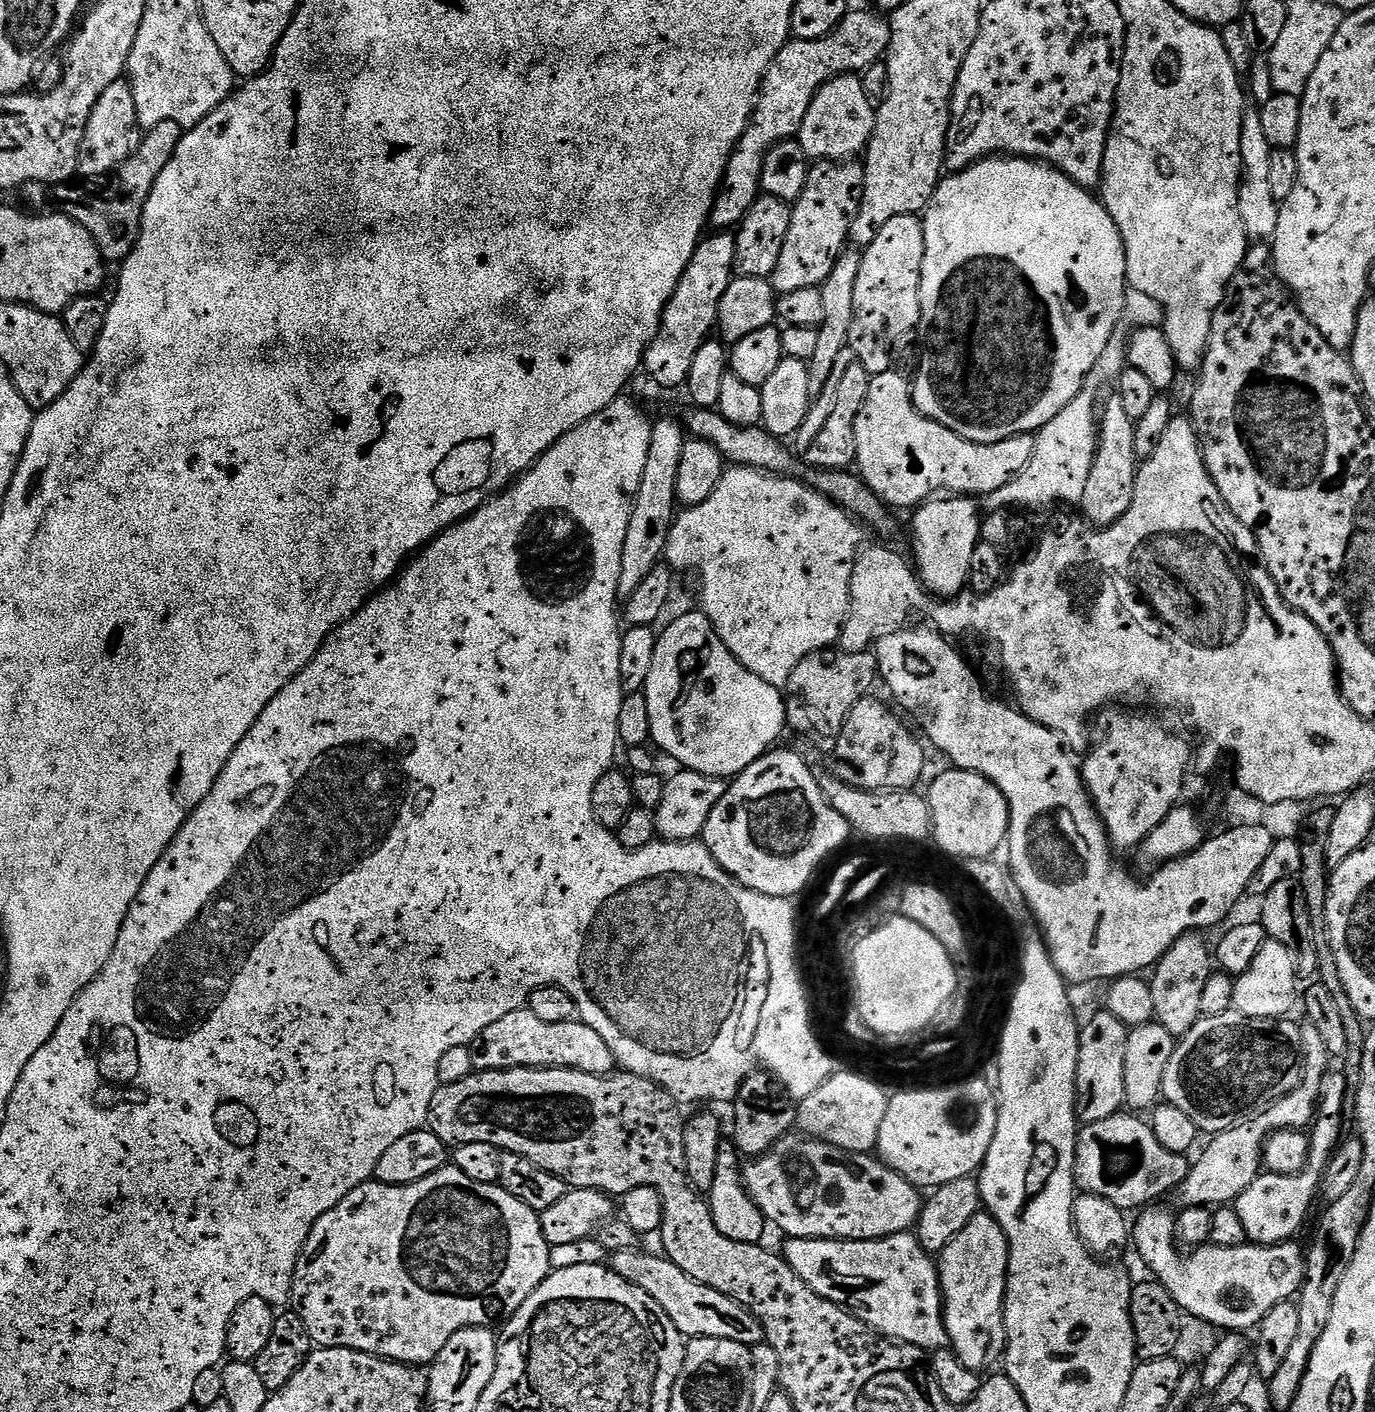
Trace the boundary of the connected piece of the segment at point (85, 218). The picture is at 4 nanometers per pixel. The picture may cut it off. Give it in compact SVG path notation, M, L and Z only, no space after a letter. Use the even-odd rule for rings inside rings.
M158 122L158 126L143 133L135 154L115 170L80 182L84 184L69 182L55 185L51 189L51 199L56 199L56 204L60 207L57 209L74 222L78 222L92 235L105 261L122 262L134 250L140 237L146 202L150 198L156 179L162 174L162 170L166 170L166 162L174 158L178 142L184 133L185 129L178 122Z

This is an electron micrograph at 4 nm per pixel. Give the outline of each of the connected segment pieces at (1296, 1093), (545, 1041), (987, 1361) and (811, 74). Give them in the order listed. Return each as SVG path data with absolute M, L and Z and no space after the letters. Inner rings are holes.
M1308 1026L1308 1028L1303 1029L1302 1047L1304 1049L1304 1073L1298 1082L1298 1086L1294 1086L1294 1090L1290 1090L1290 1094L1278 1098L1264 1111L1256 1113L1251 1118L1245 1118L1226 1130L1215 1133L1209 1139L1212 1141L1205 1146L1204 1153L1197 1160L1194 1160L1194 1163L1188 1169L1188 1177L1179 1186L1178 1197L1180 1196L1181 1205L1184 1208L1231 1205L1246 1190L1246 1186L1250 1186L1256 1181L1256 1177L1261 1175L1264 1163L1264 1145L1267 1144L1268 1139L1275 1132L1284 1132L1288 1128L1307 1129L1317 1119L1320 1100L1324 1095L1324 1079L1328 1077L1330 1071L1328 1047L1322 1038L1322 1034L1318 1034L1315 1026Z
M527 1007L498 1018L482 1030L480 1039L472 1048L474 1069L493 1072L499 1068L577 1068L595 1076L607 1076L617 1067L612 1048L594 1030L579 1019L570 1022L542 1022L538 1014L528 1011Z
M980 1211L966 1230L938 1256L940 1295L944 1298L944 1325L951 1351L975 1372L987 1373L1001 1363L1008 1350L1004 1325L1004 1295L1008 1289L1008 1236L995 1216Z
M849 11L844 20L830 34L820 40L789 39L784 49L774 58L770 70L764 76L760 99L752 121L746 126L742 138L736 143L730 162L724 171L722 191L712 207L711 227L716 230L732 230L750 214L750 206L762 194L762 172L766 156L778 142L799 137L802 118L814 102L814 94L835 76L863 73L863 68L876 64L888 55L892 31L879 11Z

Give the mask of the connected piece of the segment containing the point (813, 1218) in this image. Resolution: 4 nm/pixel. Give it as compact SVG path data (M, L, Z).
M793 1130L787 1136L775 1144L770 1152L763 1152L761 1156L749 1159L742 1168L744 1174L744 1184L748 1187L756 1205L762 1210L765 1221L777 1224L785 1233L785 1237L791 1238L814 1238L815 1240L881 1240L887 1236L893 1236L899 1232L907 1232L917 1227L922 1211L921 1189L917 1185L911 1184L901 1172L895 1172L888 1167L883 1160L875 1155L866 1152L843 1152L841 1148L836 1148L833 1144L828 1144L824 1140L815 1140L810 1136L805 1136L799 1130Z

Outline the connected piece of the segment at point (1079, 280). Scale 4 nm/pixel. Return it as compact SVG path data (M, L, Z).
M1000 154L995 158L977 160L971 168L961 168L948 175L945 175L941 179L936 192L932 195L931 202L929 202L922 216L924 221L924 237L926 238L926 254L922 262L922 290L920 291L920 323L918 328L921 333L924 331L924 353L920 356L920 373L917 374L916 380L914 376L912 400L922 415L929 416L934 422L938 422L942 426L954 430L959 436L975 444L993 444L994 442L1002 442L1011 436L1035 434L1046 426L1046 422L1050 422L1050 418L1062 414L1062 410L1066 406L1070 406L1072 399L1084 389L1084 380L1091 374L1092 367L1098 358L1102 357L1102 352L1105 350L1107 343L1110 342L1111 336L1121 327L1120 322L1122 324L1122 321L1125 319L1124 296L1130 289L1130 285L1128 282L1128 259L1126 258L1126 250L1124 249L1124 239L1114 222L1114 218L1109 214L1108 209L1105 208L1103 199L1096 197L1095 200L1092 197L1093 193L1089 189L1083 188L1080 184L1075 184L1066 173L1045 162L1029 160L1023 156Z

